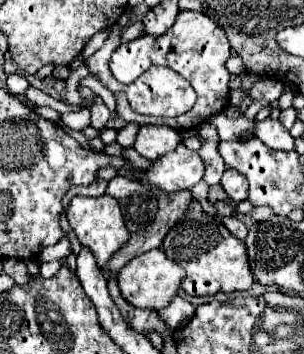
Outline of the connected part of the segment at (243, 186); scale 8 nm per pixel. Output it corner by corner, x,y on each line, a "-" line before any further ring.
226,169
224,171
220,185
224,187
224,191
228,193
228,197
234,203
240,203
240,201
244,201
248,197
248,183
246,183
246,179
234,169

